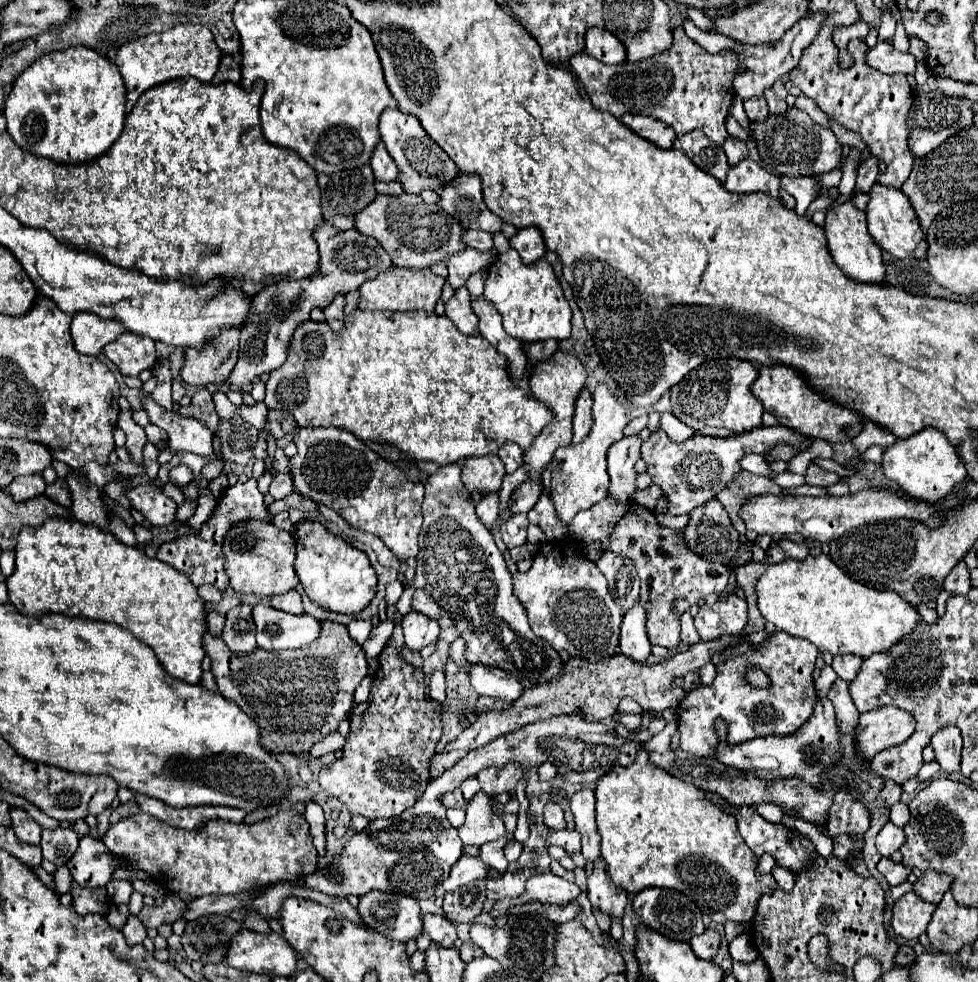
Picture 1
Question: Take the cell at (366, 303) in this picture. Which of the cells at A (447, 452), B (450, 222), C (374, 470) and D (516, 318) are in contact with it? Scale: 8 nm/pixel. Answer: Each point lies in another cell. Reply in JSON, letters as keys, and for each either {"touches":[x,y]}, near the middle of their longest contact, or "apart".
{"A":{"touches":[396,310]},"B":{"touches":[411,268]},"C":"apart","D":"apart"}

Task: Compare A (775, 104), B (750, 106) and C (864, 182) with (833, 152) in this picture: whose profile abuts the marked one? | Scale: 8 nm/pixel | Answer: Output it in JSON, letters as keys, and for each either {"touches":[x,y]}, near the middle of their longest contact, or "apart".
{"A":{"touches":[779,114]},"B":{"touches":[760,122]},"C":"apart"}

